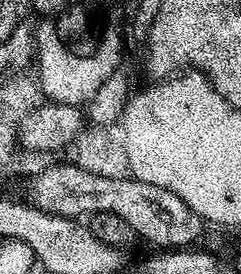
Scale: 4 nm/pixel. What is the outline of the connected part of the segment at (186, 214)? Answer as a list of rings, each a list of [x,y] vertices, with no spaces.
[[[52,163],[29,181],[32,182],[28,185],[27,200],[41,212],[73,219],[84,219],[94,213],[113,213],[126,219],[126,223],[130,223],[130,227],[136,232],[141,242],[149,241],[150,244],[157,245],[156,249],[160,251],[180,251],[185,247],[195,246],[192,244],[203,235],[206,228],[204,218],[199,217],[181,197],[174,195],[172,191],[166,191],[166,187],[140,181],[131,175],[122,178],[99,178],[98,175],[92,175],[80,169],[75,163],[69,163],[69,165]]]

